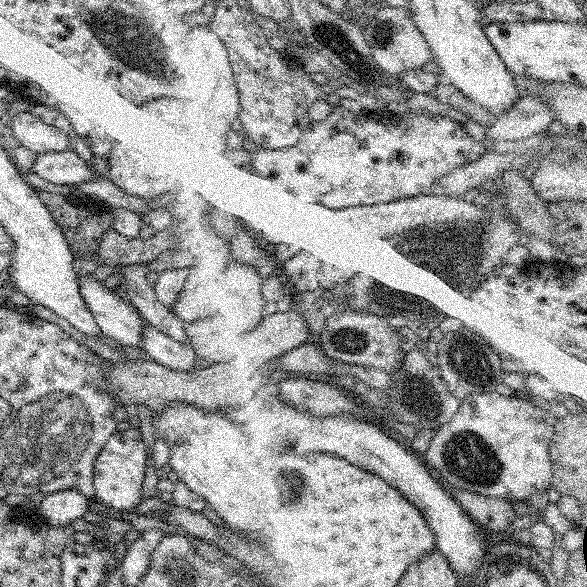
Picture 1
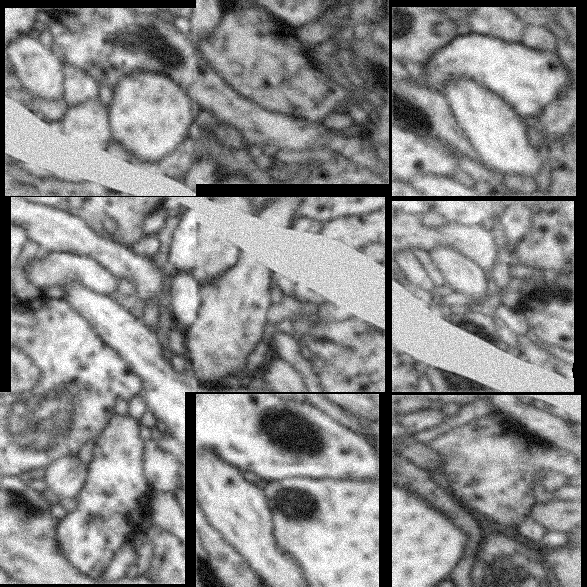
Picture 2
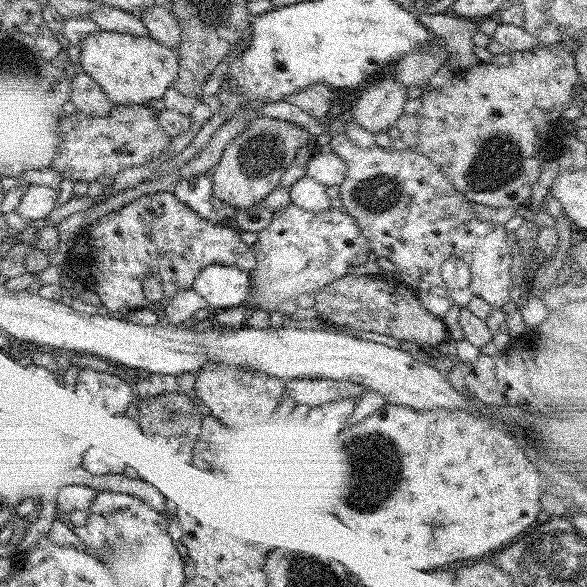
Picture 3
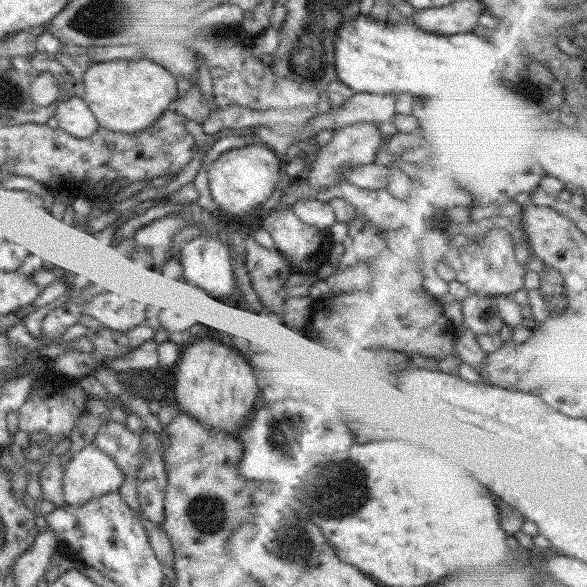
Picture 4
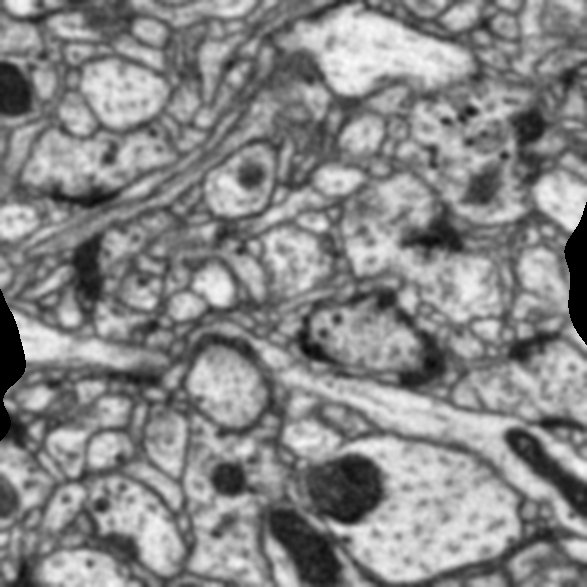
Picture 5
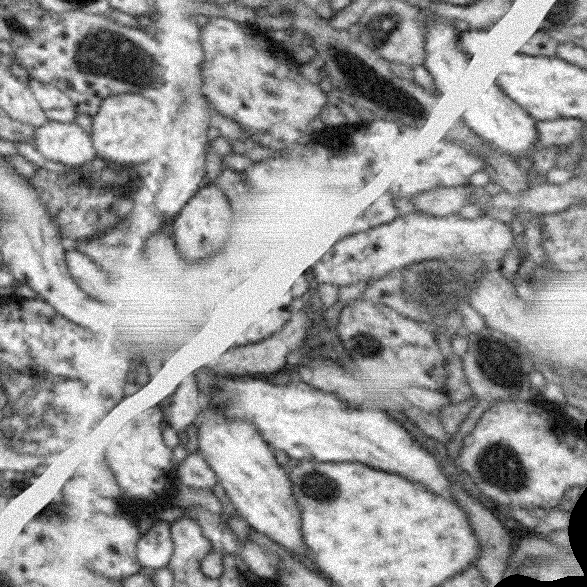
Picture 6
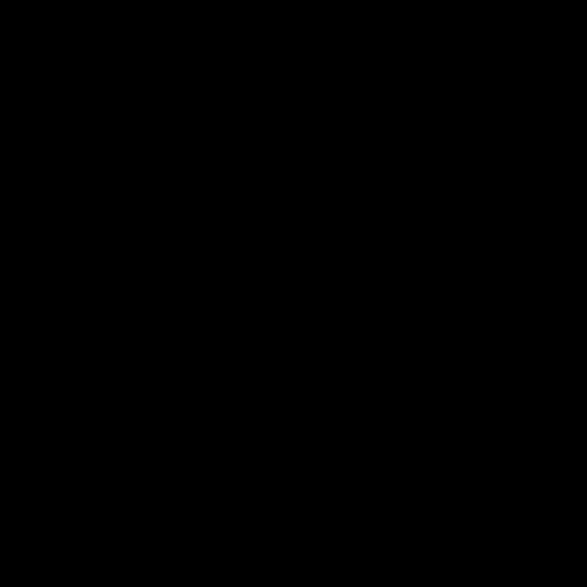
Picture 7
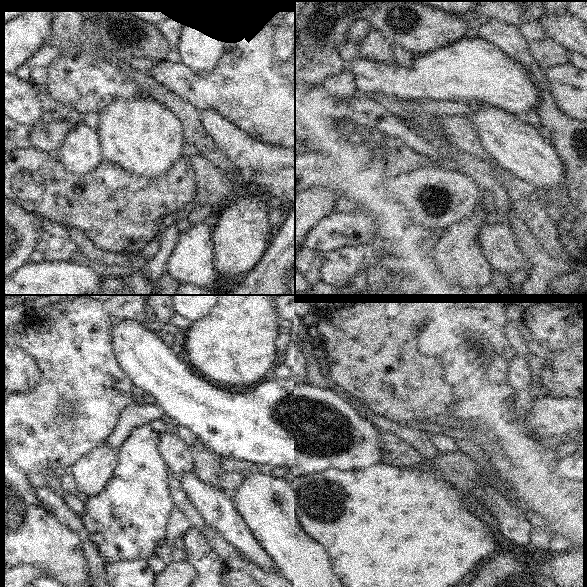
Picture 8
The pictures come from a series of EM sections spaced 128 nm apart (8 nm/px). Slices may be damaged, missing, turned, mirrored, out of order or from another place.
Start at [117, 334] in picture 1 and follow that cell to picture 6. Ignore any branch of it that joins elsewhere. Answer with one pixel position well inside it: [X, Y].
[90, 278]

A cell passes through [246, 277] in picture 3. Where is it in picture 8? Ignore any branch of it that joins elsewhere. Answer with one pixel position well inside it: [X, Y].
[192, 263]

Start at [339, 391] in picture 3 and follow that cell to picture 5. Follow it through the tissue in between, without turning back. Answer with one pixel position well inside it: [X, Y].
[352, 424]

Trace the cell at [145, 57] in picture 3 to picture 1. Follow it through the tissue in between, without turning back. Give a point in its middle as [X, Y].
[144, 163]

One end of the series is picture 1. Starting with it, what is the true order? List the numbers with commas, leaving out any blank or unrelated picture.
1, 6, 2, 8, 4, 5, 3

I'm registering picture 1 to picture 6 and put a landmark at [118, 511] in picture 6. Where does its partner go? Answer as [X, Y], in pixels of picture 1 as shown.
[105, 532]

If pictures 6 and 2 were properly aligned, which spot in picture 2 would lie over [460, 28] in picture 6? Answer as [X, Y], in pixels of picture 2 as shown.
[464, 35]

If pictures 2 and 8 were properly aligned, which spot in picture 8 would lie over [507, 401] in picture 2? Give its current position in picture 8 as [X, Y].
[511, 387]

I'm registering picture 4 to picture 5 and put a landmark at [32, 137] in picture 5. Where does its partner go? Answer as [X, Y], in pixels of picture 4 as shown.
[32, 135]

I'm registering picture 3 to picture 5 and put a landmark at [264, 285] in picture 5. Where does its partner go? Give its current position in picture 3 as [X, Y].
[270, 274]

